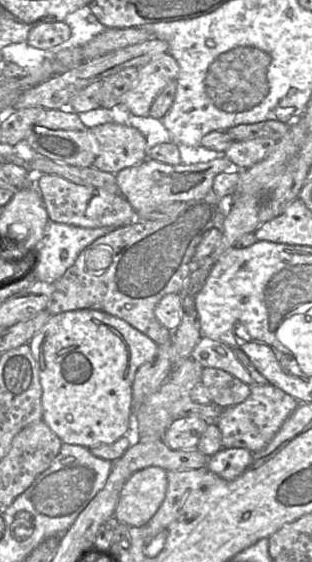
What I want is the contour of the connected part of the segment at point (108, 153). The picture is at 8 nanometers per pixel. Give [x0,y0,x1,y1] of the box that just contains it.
[90,123,147,174]

